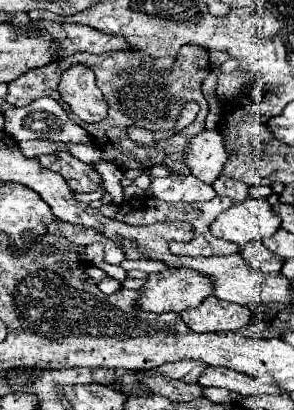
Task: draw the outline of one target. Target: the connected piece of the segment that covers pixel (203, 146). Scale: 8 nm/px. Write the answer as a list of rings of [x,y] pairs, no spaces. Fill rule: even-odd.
[[[204,129],[188,141],[188,149],[182,155],[182,163],[204,183],[212,183],[224,169],[228,153],[218,129]]]

